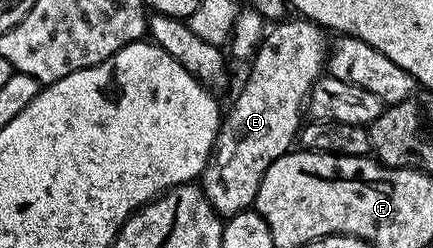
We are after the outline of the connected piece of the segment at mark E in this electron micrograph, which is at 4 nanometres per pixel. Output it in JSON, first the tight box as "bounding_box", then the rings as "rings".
{"bounding_box":[200,19,328,219],"rings":[[[283,19],[273,26],[274,29],[265,34],[258,52],[249,62],[250,74],[234,101],[234,106],[222,118],[222,126],[218,129],[218,142],[210,155],[210,162],[200,178],[200,188],[219,217],[225,219],[253,206],[256,195],[260,191],[260,179],[264,179],[264,171],[280,159],[280,155],[291,152],[300,137],[304,124],[304,110],[308,105],[310,90],[319,77],[323,76],[324,66],[328,61],[327,30],[313,21],[305,19]]]}

